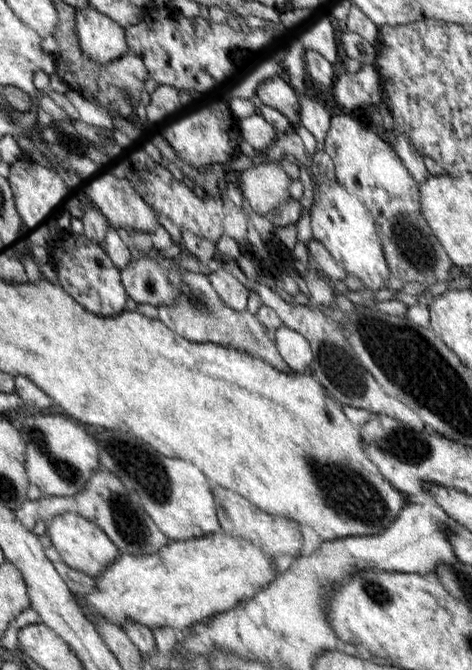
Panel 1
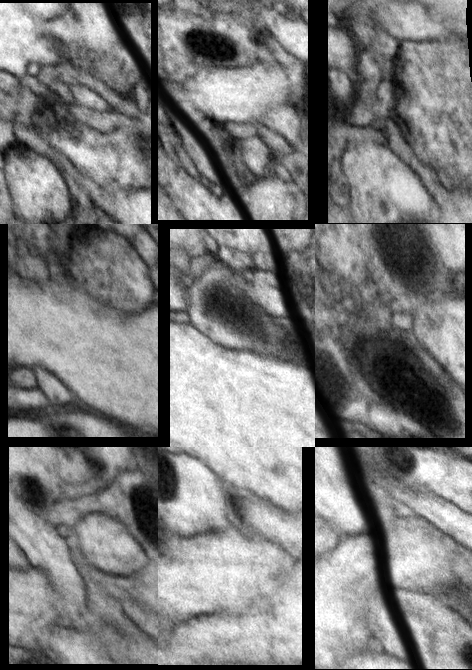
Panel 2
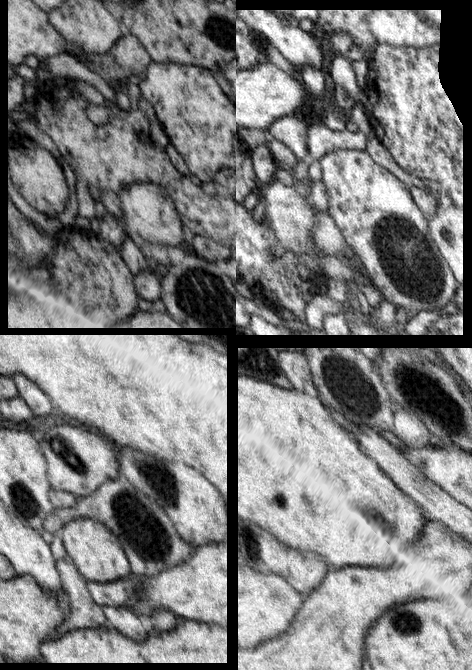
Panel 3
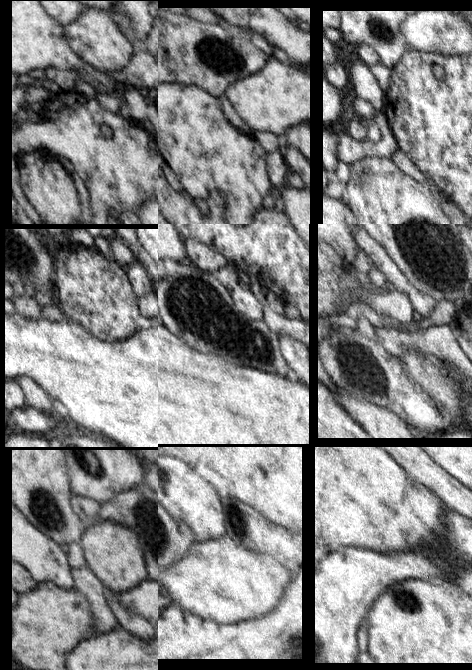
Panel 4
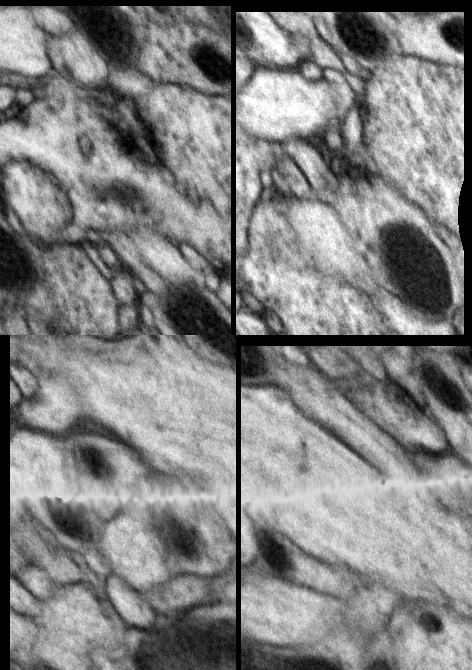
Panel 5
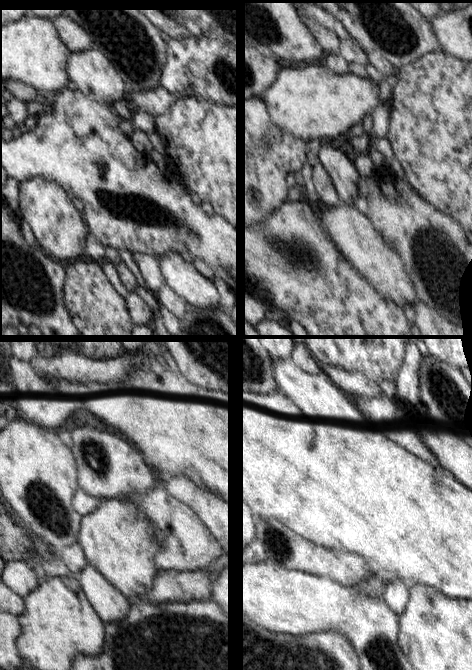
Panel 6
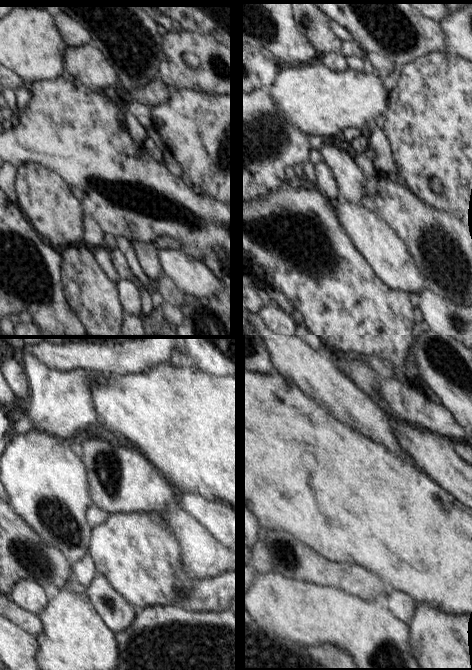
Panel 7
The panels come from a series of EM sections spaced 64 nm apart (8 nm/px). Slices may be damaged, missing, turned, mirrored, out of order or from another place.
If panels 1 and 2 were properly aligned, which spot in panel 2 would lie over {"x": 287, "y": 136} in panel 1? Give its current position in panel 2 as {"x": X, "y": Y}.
{"x": 283, "y": 153}

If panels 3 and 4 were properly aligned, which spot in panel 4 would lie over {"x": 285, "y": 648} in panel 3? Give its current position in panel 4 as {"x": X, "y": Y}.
{"x": 264, "y": 619}

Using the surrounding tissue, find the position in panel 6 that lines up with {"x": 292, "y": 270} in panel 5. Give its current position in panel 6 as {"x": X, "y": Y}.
{"x": 316, "y": 279}

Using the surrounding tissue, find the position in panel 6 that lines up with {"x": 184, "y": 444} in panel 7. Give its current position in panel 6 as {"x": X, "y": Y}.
{"x": 178, "y": 432}

